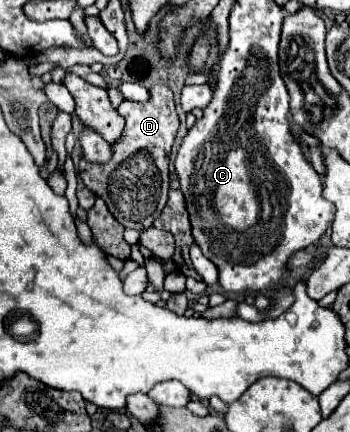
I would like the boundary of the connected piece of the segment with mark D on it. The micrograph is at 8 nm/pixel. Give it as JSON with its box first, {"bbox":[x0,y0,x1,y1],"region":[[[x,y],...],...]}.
{"bbox":[77,86,179,230],"region":[[[151,86],[151,98],[147,102],[123,100],[117,112],[125,118],[121,138],[111,144],[113,156],[105,164],[89,162],[81,156],[77,174],[89,190],[101,196],[113,214],[113,218],[133,230],[145,230],[159,218],[169,194],[169,152],[179,128],[179,118],[169,86]]]}

